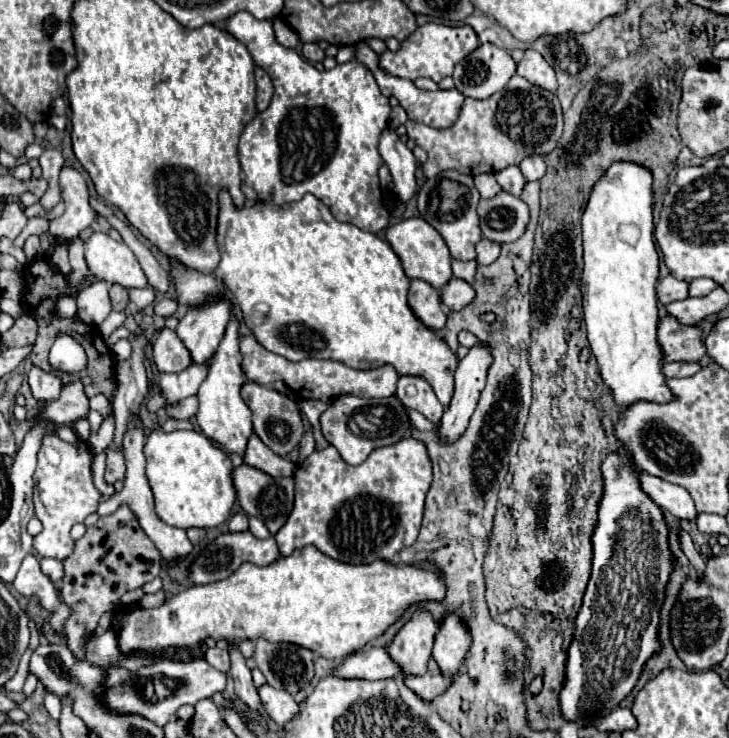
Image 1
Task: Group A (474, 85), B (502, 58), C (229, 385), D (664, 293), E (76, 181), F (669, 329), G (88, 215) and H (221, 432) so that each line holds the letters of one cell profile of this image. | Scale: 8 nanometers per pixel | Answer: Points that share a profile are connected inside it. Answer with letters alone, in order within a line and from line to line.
A B
C H
D
E G
F

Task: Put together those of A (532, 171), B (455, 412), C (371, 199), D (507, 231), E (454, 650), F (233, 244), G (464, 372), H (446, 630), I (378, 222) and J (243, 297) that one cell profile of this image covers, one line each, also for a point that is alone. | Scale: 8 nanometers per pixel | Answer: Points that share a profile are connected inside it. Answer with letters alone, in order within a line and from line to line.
A
B G
C I
D
E H
F J

